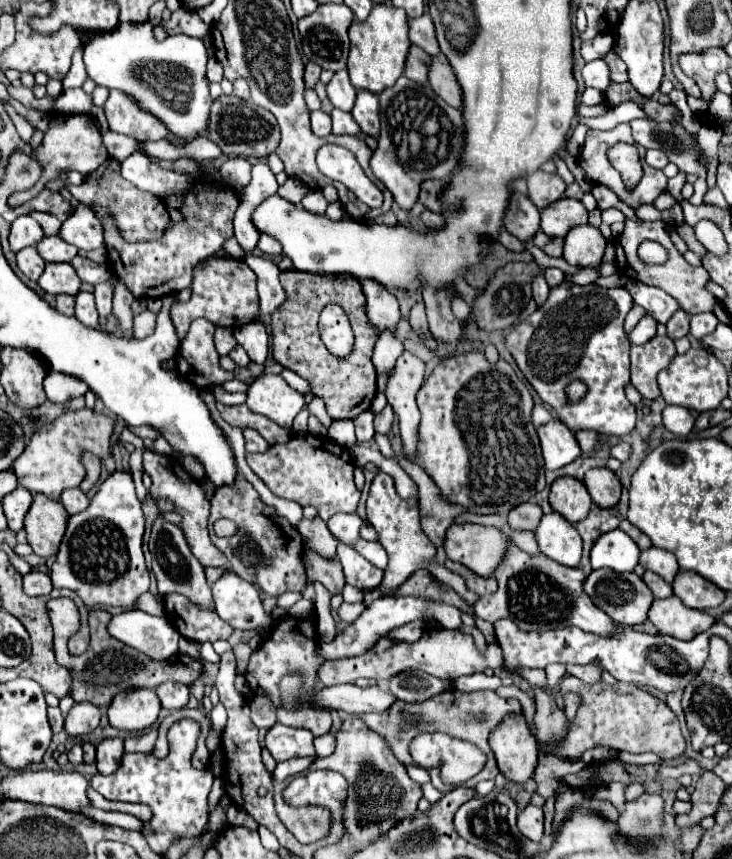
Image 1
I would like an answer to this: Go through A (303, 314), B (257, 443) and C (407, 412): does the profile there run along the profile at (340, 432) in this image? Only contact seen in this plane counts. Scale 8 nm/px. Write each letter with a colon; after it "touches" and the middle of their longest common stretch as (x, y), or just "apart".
A: touches (343, 418)
B: apart
C: apart

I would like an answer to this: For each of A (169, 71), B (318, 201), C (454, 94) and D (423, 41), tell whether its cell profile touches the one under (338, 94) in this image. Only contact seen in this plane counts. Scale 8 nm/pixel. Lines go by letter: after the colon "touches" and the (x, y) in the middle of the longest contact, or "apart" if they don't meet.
A: apart
B: apart
C: apart
D: apart

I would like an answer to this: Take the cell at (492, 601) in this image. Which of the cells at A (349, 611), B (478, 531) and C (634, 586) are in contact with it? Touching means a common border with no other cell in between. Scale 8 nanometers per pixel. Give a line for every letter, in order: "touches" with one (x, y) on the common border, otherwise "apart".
A: apart
B: touches (502, 557)
C: touches (594, 603)

